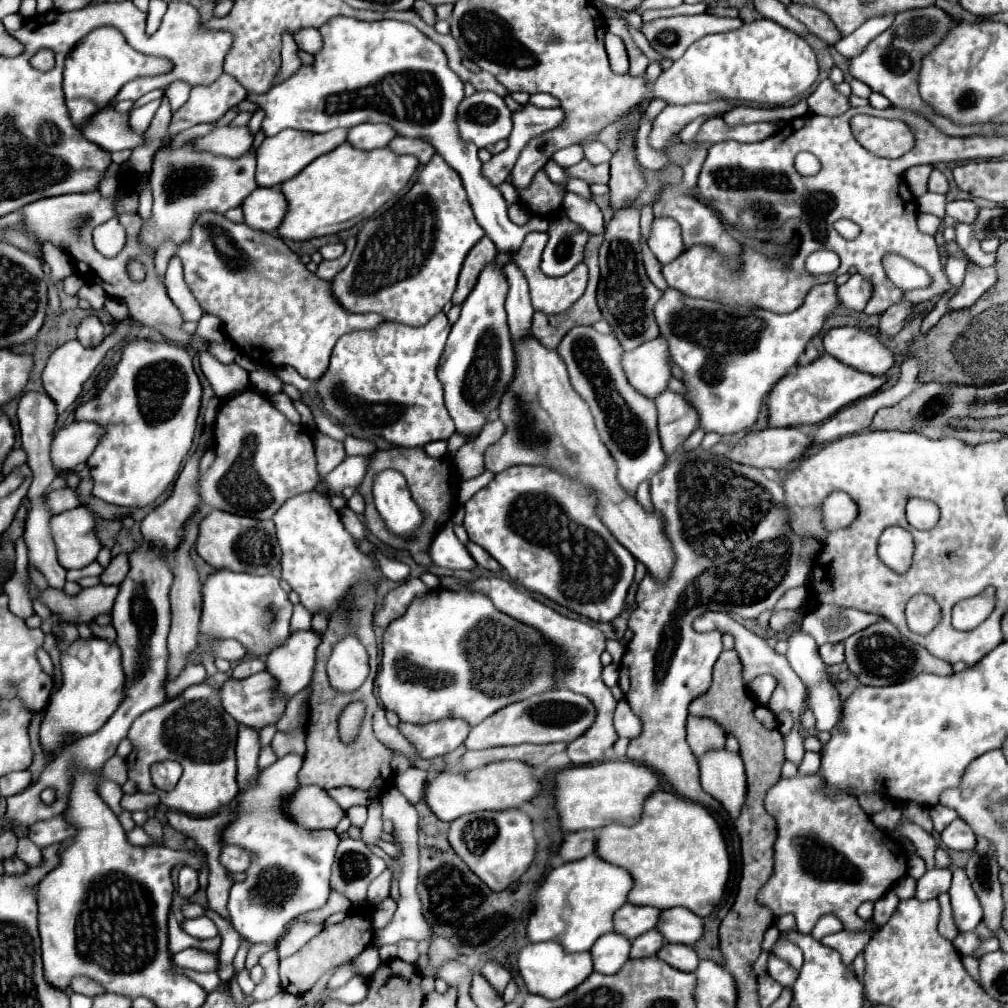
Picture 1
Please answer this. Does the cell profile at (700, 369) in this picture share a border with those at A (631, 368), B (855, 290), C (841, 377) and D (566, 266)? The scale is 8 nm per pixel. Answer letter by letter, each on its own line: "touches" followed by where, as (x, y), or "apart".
A: touches (666, 345)
B: touches (836, 295)
C: touches (775, 383)
D: apart

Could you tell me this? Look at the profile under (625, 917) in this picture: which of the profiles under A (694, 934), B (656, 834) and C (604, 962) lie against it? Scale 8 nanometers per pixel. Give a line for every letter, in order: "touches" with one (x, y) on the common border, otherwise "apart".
A: touches (657, 918)
B: touches (644, 905)
C: touches (622, 934)

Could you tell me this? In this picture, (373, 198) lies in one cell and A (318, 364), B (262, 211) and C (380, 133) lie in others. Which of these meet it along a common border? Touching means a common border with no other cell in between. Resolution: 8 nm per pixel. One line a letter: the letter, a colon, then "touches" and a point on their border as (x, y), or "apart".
A: touches (281, 238)
B: touches (285, 209)
C: touches (364, 150)

